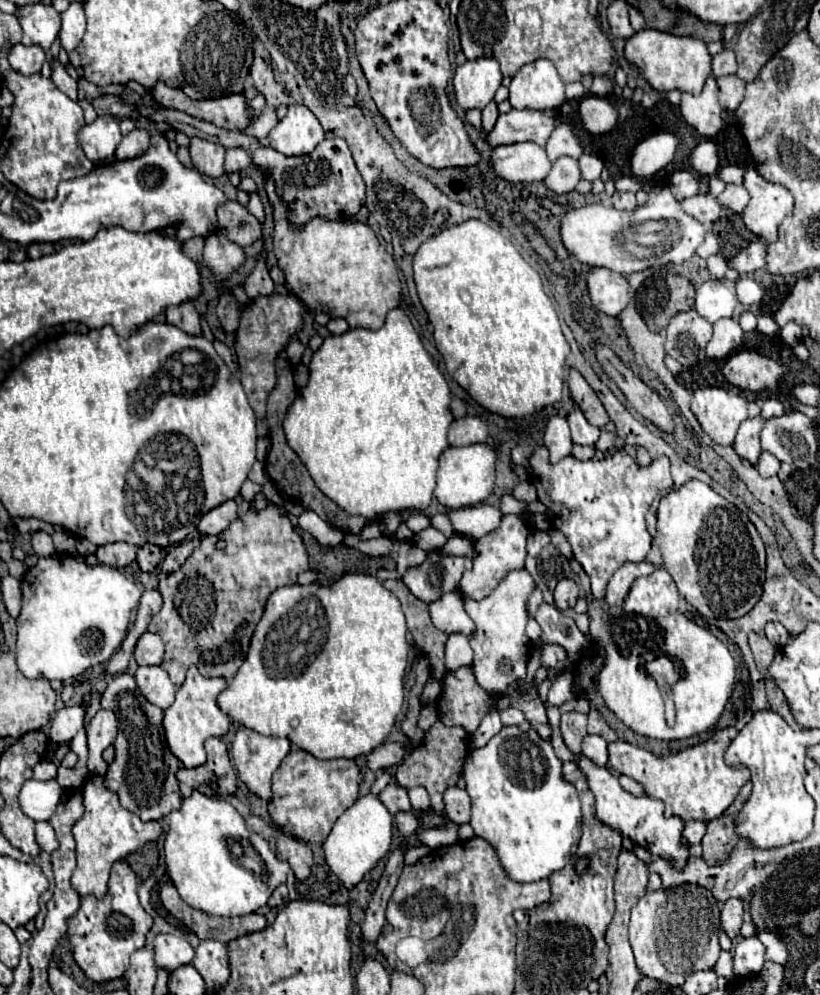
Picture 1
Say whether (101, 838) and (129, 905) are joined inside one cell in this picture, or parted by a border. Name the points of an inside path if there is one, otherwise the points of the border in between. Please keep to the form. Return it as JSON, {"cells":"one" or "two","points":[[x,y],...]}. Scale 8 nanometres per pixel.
{"cells":"two","points":[[81,897],[93,895],[93,897],[102,899],[107,894],[109,875],[112,866],[117,861],[125,859]]}

